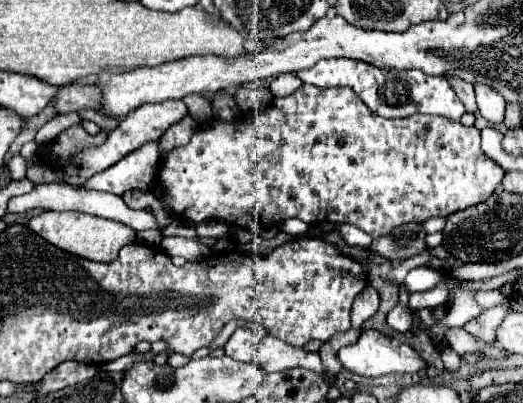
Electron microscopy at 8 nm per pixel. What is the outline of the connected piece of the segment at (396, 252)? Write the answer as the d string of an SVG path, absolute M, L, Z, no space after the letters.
M419 222L401 224L401 228L393 228L389 236L381 236L373 240L371 250L385 256L387 260L407 260L427 248L425 236L427 232Z

